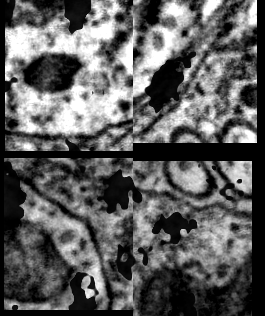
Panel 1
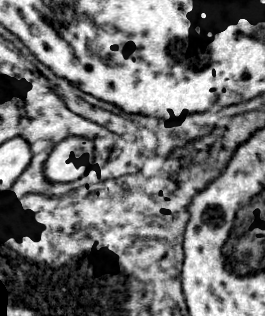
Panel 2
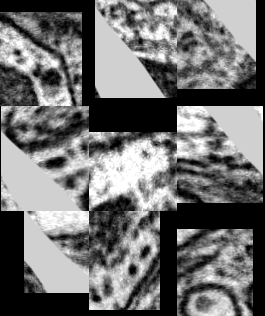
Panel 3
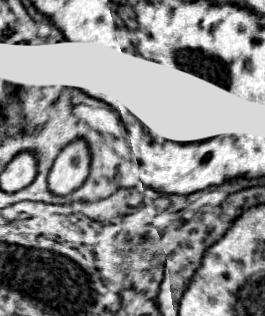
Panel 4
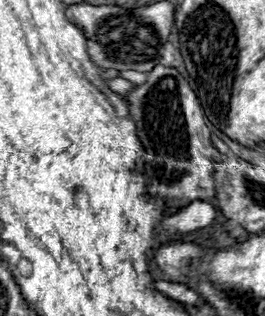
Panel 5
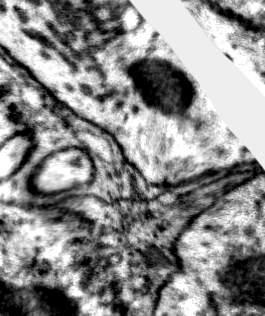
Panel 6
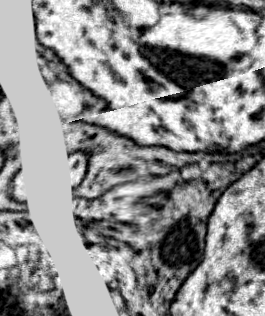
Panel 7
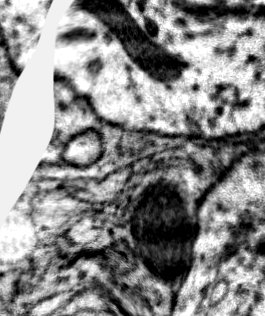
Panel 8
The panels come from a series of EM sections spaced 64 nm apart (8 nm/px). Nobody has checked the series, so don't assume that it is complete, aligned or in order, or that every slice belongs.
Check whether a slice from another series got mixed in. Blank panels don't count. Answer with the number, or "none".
5

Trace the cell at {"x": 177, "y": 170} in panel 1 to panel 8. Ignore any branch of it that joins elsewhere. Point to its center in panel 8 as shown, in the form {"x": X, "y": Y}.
{"x": 83, "y": 150}

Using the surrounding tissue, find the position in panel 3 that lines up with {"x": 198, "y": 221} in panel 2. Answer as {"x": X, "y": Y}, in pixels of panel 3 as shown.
{"x": 65, "y": 84}

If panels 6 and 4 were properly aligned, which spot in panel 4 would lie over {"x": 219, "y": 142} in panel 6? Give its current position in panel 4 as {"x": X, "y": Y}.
{"x": 253, "y": 148}

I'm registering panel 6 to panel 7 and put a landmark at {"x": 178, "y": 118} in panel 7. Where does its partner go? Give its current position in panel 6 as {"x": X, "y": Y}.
{"x": 161, "y": 137}

